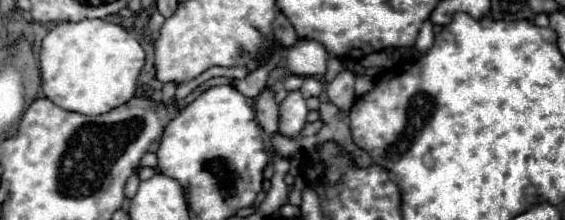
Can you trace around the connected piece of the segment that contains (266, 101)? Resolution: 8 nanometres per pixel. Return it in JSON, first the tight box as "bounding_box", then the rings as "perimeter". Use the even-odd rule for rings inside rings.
{"bounding_box":[255,89,277,135],"perimeter":[[[265,89],[255,101],[255,117],[267,135],[277,133],[277,103],[269,89]]]}

